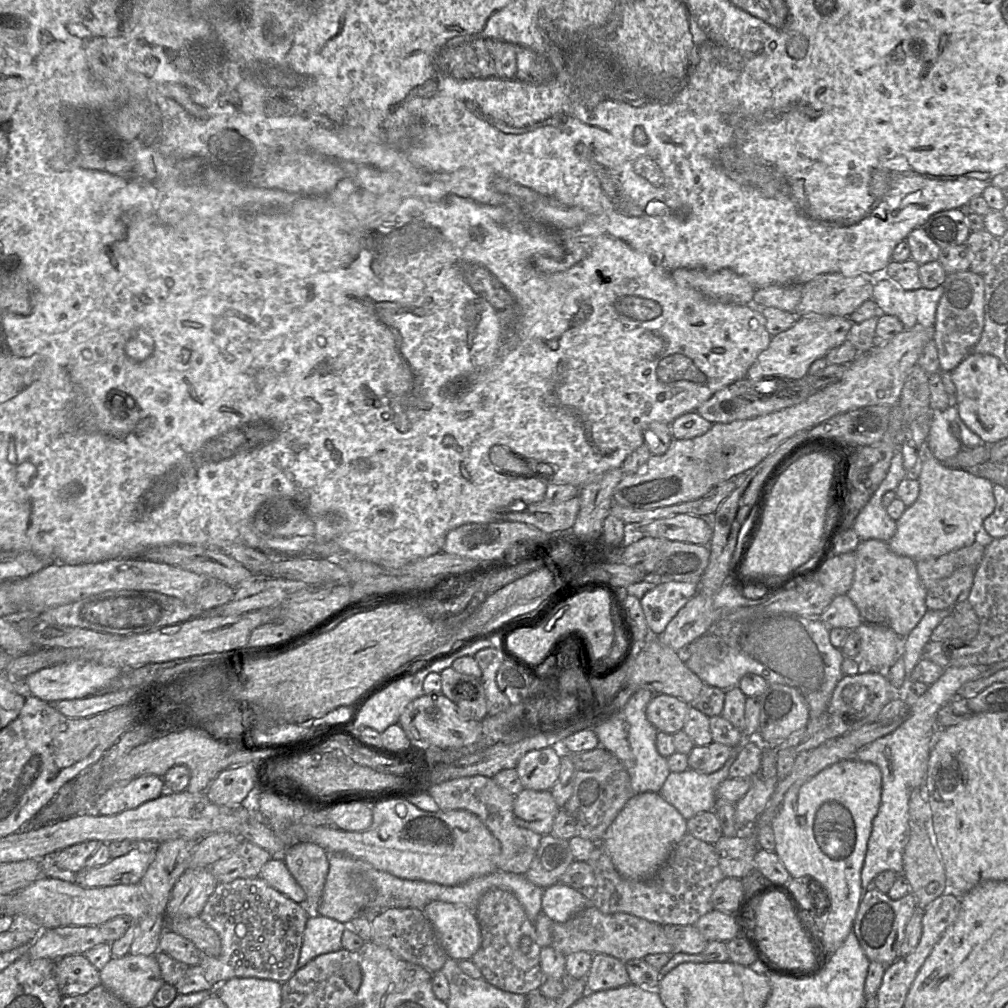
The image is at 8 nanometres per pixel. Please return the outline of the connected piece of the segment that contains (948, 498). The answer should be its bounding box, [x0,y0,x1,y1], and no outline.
[888,440,995,561]

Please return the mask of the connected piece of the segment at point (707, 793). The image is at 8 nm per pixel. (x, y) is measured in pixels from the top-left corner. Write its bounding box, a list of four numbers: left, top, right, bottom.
[659,747,738,820]

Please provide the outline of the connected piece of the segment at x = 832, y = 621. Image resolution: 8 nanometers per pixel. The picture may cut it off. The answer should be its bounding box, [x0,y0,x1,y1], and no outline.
[818,594,864,630]

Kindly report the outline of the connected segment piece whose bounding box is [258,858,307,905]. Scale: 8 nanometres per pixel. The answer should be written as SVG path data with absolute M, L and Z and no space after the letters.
M271 858L263 865L258 876L294 902L306 904L305 891L290 874L282 858Z

